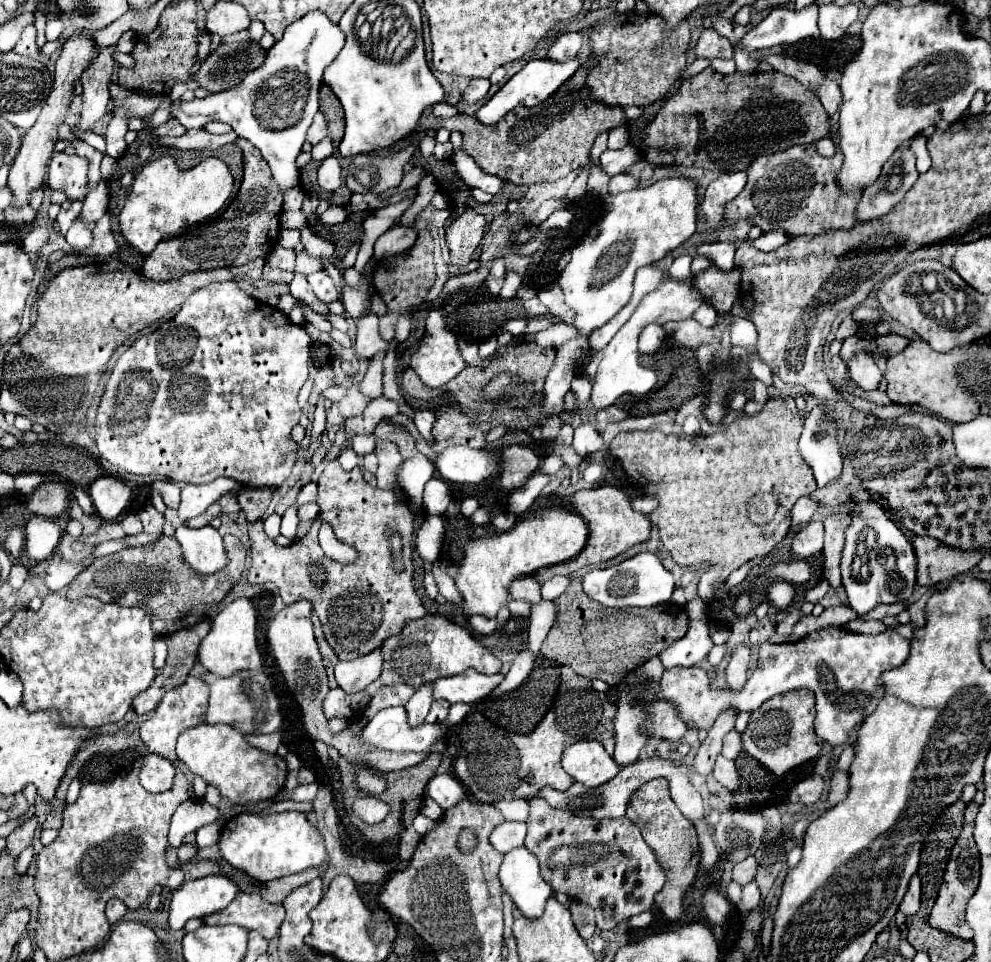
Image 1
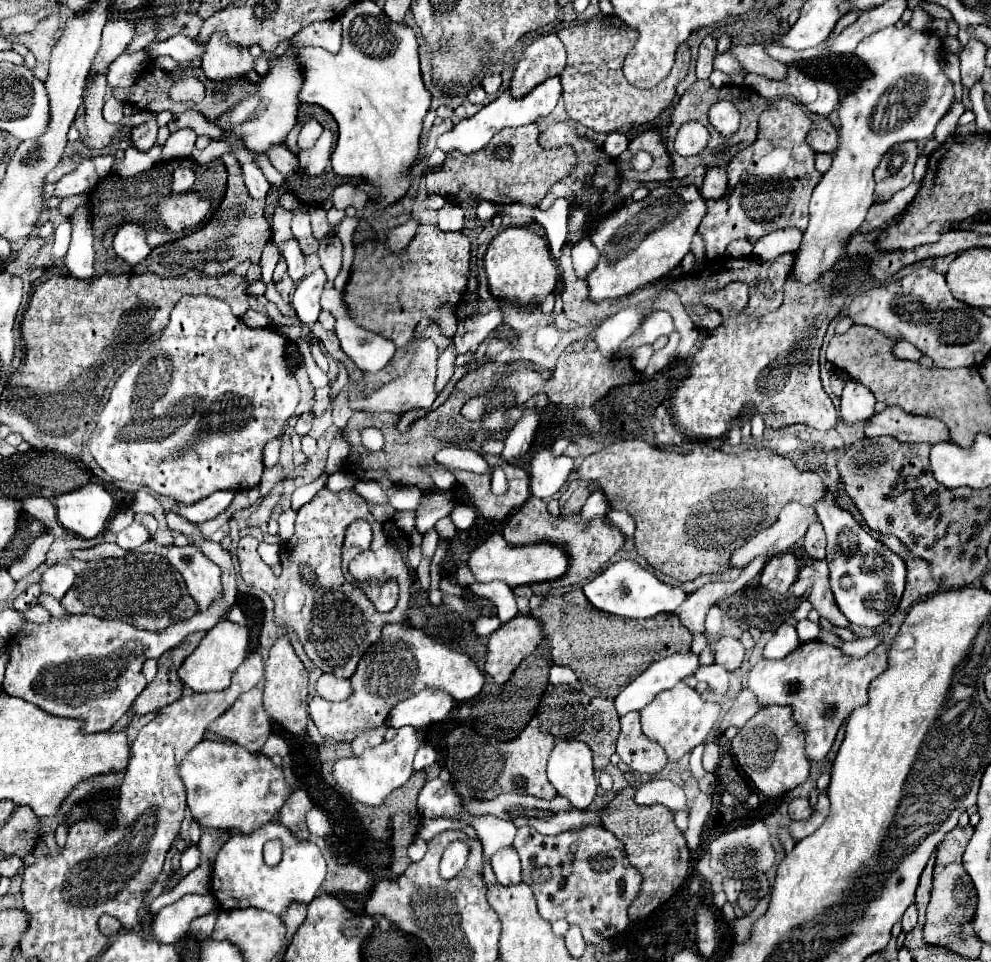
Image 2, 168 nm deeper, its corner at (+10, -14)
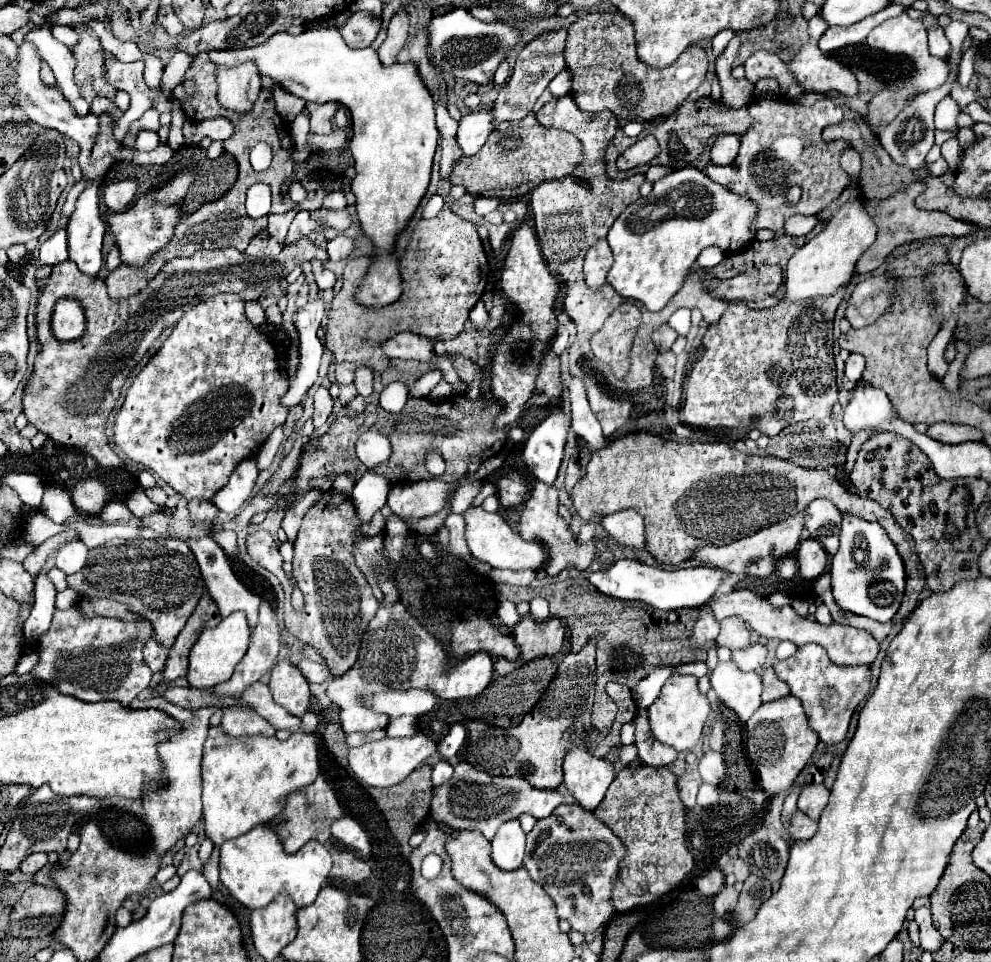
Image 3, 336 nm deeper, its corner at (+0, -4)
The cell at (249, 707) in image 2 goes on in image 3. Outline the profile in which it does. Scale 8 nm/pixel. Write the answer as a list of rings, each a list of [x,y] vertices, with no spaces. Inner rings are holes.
[[[226,708],[222,716],[222,730],[230,738],[240,736],[274,736],[276,730],[264,718],[252,714],[246,708]]]

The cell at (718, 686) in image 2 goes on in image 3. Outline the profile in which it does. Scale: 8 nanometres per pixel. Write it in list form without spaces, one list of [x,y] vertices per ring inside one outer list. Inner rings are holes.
[[[734,662],[718,664],[710,672],[710,684],[718,698],[746,722],[762,704],[762,678],[756,672],[742,672]]]

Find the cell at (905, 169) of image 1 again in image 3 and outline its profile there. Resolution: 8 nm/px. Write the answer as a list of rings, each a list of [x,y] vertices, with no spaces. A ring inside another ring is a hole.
[[[946,82],[946,84],[944,84],[942,88],[938,88],[938,90],[930,90],[930,92],[926,92],[926,94],[914,96],[914,98],[904,106],[904,110],[902,110],[892,122],[888,122],[886,126],[882,126],[882,128],[878,130],[876,136],[878,136],[878,140],[880,140],[880,144],[882,144],[882,148],[892,156],[894,162],[898,162],[898,164],[902,164],[902,166],[908,166],[908,168],[912,168],[912,170],[922,168],[922,166],[926,164],[924,158],[926,158],[928,150],[934,146],[934,108],[936,108],[936,104],[938,104],[944,96],[950,94],[950,88],[952,88],[952,84]]]

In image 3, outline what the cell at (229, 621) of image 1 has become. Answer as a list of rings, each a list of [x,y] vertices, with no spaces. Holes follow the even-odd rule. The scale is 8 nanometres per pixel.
[[[240,612],[230,614],[216,628],[204,630],[190,654],[190,668],[186,674],[190,688],[206,688],[208,690],[208,688],[214,688],[216,684],[226,682],[232,676],[236,664],[246,654],[248,638],[250,638],[250,628],[248,628],[244,614],[240,614]]]

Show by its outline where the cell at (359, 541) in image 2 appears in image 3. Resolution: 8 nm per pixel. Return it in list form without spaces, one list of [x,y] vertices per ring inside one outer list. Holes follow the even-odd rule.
[[[383,537],[362,538],[356,542],[356,566],[364,572],[366,580],[374,591],[374,596],[380,600],[380,610],[366,626],[366,632],[360,642],[356,664],[340,678],[334,678],[328,686],[328,698],[340,706],[340,722],[344,732],[370,732],[384,728],[389,723],[386,714],[376,713],[362,704],[362,696],[370,696],[376,692],[386,690],[406,690],[406,688],[420,688],[432,690],[438,698],[444,700],[460,700],[460,698],[474,698],[478,696],[492,680],[494,668],[492,658],[486,652],[478,652],[466,656],[462,660],[452,662],[452,658],[444,652],[444,648],[436,642],[436,638],[418,624],[414,616],[400,604],[382,604],[384,594],[380,591],[377,579],[372,571],[372,562],[378,560],[386,565],[382,557]]]

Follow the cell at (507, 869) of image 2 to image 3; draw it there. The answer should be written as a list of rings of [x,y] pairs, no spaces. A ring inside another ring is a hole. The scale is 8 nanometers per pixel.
[[[506,820],[494,840],[492,840],[492,862],[502,868],[502,870],[516,870],[522,866],[522,858],[524,858],[524,846],[526,846],[526,834],[520,826],[520,822],[514,820]]]

